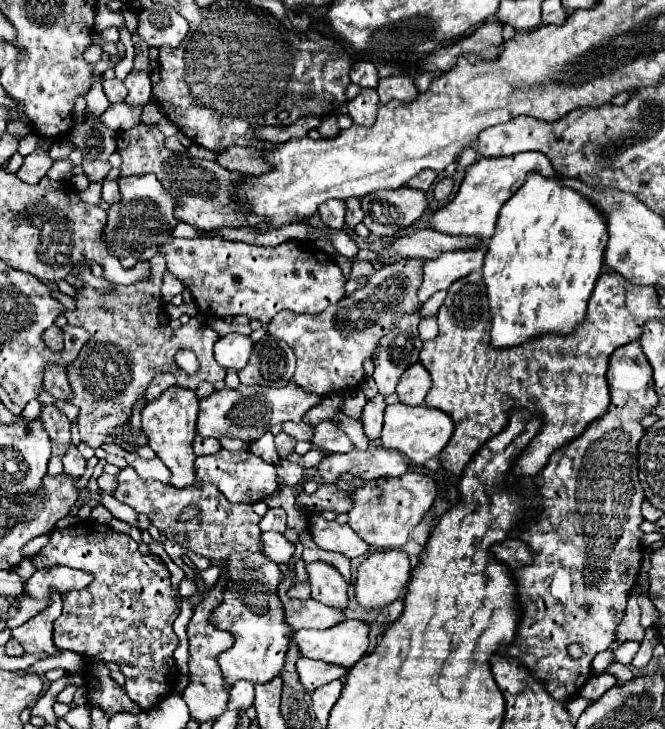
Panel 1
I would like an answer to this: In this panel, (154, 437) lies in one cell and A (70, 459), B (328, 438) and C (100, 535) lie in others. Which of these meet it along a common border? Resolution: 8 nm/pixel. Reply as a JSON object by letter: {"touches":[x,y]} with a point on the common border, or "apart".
{"A":"apart","B":"apart","C":"apart"}

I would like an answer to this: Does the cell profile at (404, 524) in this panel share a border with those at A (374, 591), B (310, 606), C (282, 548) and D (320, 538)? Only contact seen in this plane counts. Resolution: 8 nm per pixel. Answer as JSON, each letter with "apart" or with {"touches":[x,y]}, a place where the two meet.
{"A":{"touches":[390,548]},"B":"apart","C":"apart","D":{"touches":[358,534]}}

